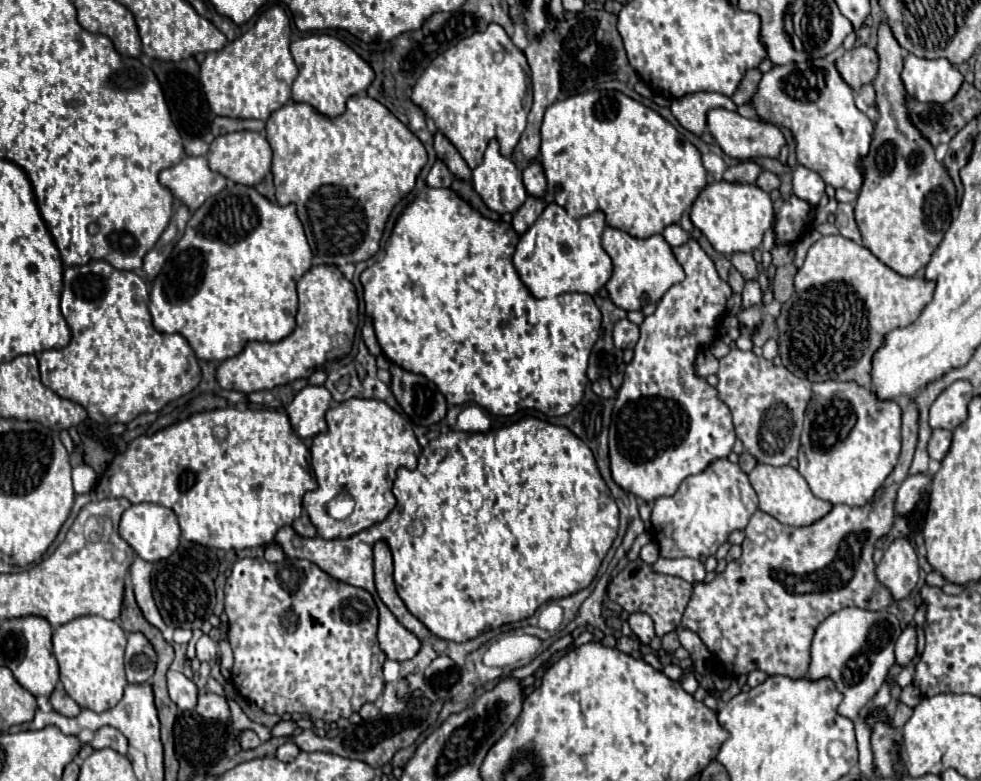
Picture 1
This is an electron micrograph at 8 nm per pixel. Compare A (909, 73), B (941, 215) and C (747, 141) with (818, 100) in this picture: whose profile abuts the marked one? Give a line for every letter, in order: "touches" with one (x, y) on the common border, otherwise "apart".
A: apart
B: touches (864, 158)
C: touches (770, 122)

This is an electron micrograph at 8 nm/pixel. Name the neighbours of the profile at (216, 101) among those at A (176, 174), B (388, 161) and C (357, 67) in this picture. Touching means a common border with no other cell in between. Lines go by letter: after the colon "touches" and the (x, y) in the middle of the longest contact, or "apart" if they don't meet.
A: apart
B: touches (276, 109)
C: touches (296, 66)

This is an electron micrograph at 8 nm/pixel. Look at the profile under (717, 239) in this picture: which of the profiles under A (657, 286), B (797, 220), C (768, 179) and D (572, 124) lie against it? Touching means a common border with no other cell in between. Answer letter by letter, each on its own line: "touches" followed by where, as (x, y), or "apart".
A: apart
B: touches (773, 208)
C: touches (762, 189)
D: touches (697, 196)

